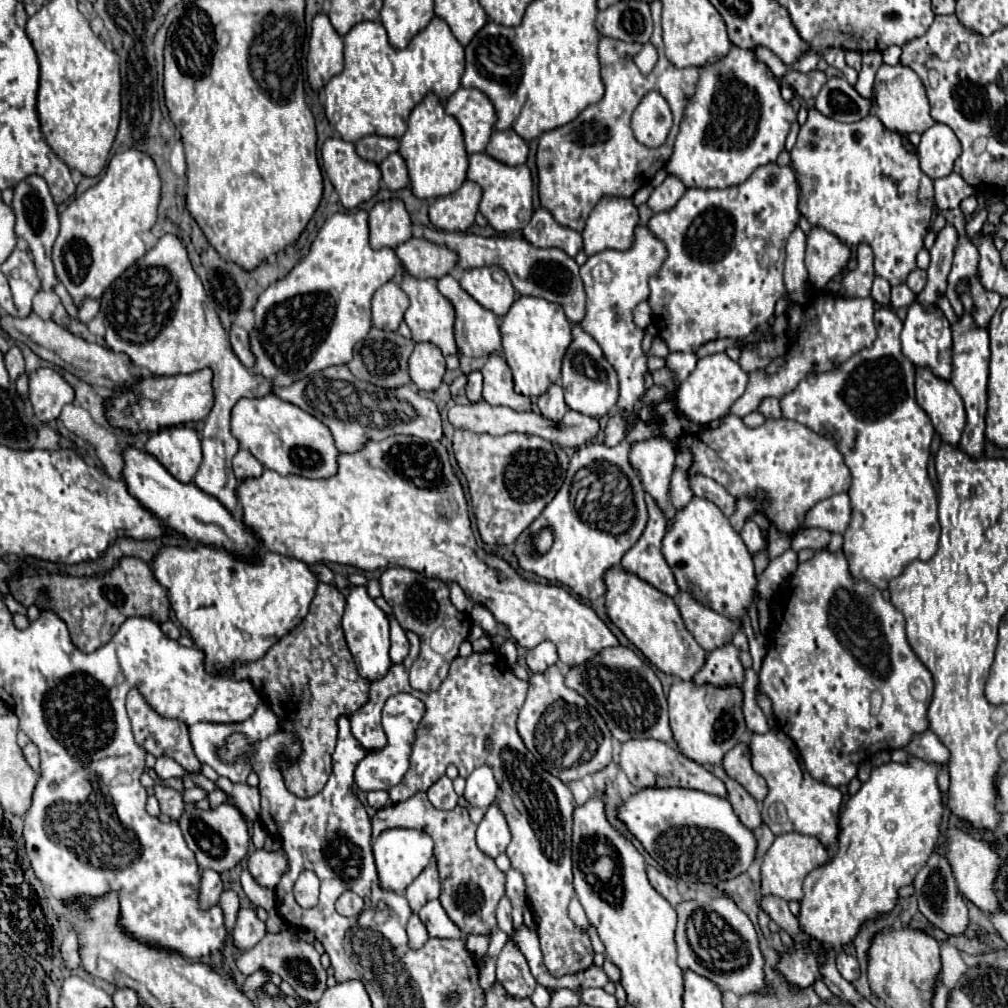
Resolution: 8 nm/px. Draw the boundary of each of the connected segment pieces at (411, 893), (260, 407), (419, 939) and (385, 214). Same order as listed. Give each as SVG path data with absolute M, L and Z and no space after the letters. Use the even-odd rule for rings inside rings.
M431 861L423 873L407 887L405 891L405 899L409 901L409 907L413 913L419 913L419 909L431 901L439 897L439 875L437 875L437 867L435 861Z
M273 393L261 397L261 399L241 399L231 413L231 433L237 437L239 447L253 453L257 461L261 461L263 467L277 471L279 475L301 475L307 479L327 479L337 473L337 457L339 449L335 449L335 439L331 437L331 431L327 425L323 425L319 419L311 417L307 411L275 397Z
M411 915L409 923L407 923L407 935L409 935L409 947L411 949L421 947L429 939L427 929L425 929L425 925L421 923L421 919L417 915Z
M399 199L377 203L369 213L369 231L373 249L395 249L413 237L409 213Z

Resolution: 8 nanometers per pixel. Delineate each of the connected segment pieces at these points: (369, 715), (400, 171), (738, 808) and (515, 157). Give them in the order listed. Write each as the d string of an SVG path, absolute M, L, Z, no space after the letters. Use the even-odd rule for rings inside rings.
M363 705L349 717L353 735L369 751L383 749L383 745L387 745L387 739L381 727L381 711L383 711L383 705Z
M391 153L383 163L379 163L379 169L383 173L383 183L387 185L389 191L399 191L409 185L407 167L399 153Z
M713 767L713 773L725 781L725 787L727 787L727 799L729 803L733 805L739 821L751 829L751 831L757 831L761 827L761 811L759 811L759 805L757 801L733 779L727 777L727 773L721 769L721 767Z
M511 129L507 131L495 131L491 135L491 141L485 149L489 157L495 157L497 161L503 161L505 165L523 165L527 161L527 143Z

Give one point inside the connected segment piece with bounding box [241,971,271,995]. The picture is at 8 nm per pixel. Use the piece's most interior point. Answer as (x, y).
(260, 978)

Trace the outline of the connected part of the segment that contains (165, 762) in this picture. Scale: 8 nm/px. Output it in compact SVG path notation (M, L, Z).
M159 757L157 763L155 763L155 773L161 777L161 779L171 779L171 777L183 777L187 771L177 763L173 761L171 757Z

